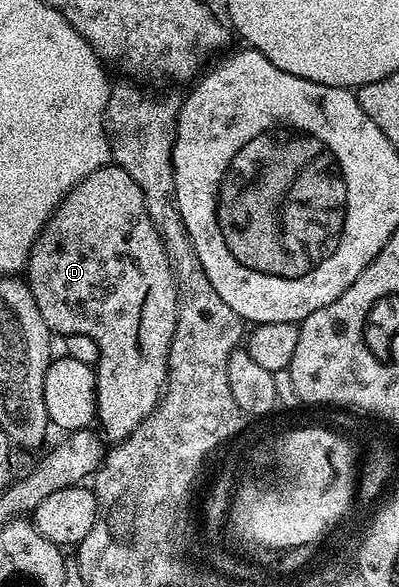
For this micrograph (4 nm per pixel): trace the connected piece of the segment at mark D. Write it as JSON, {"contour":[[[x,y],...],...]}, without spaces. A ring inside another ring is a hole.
{"contour":[[[116,165],[101,167],[96,169],[96,173],[84,177],[84,181],[77,183],[60,200],[58,208],[54,210],[50,220],[46,222],[44,229],[38,234],[38,240],[34,242],[34,247],[30,250],[30,258],[26,261],[24,278],[30,285],[30,292],[36,301],[36,309],[40,309],[40,317],[44,317],[44,321],[55,336],[83,335],[84,337],[92,337],[92,341],[96,341],[96,349],[98,350],[96,368],[98,377],[96,381],[96,397],[98,398],[96,409],[98,414],[96,423],[101,434],[111,444],[121,443],[156,410],[162,399],[162,392],[166,390],[168,353],[172,345],[172,337],[176,333],[176,317],[178,316],[178,290],[176,289],[174,274],[168,265],[168,257],[164,253],[160,233],[156,233],[156,225],[152,225],[152,217],[148,217],[148,209],[144,205],[144,193],[140,193],[140,185],[136,185],[136,181],[132,181],[132,177],[128,177],[128,173],[124,173],[124,169],[120,169]]]}

